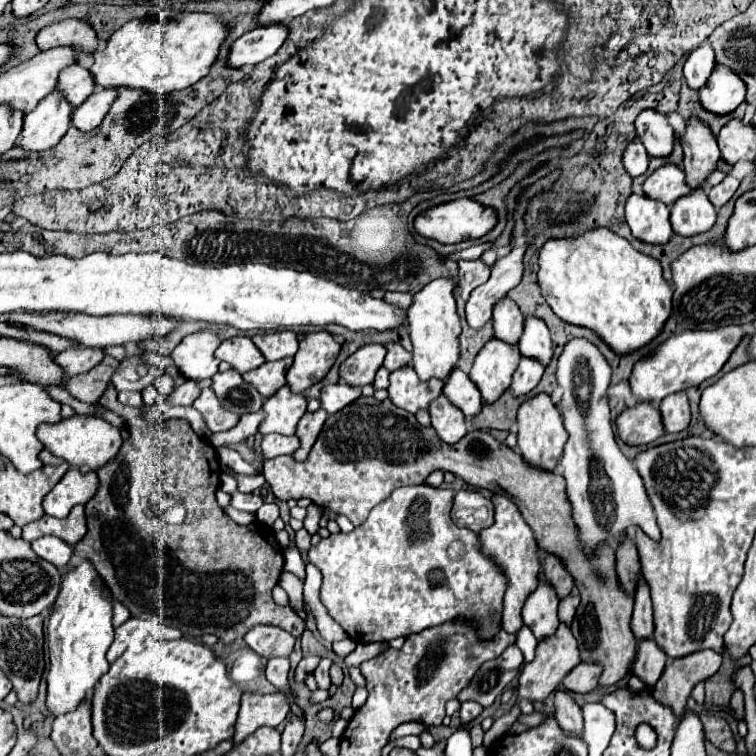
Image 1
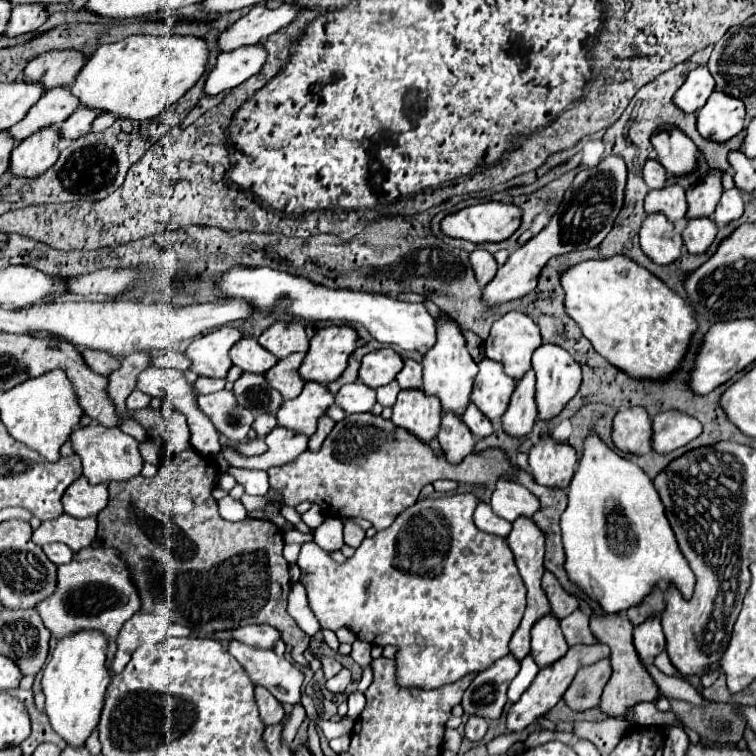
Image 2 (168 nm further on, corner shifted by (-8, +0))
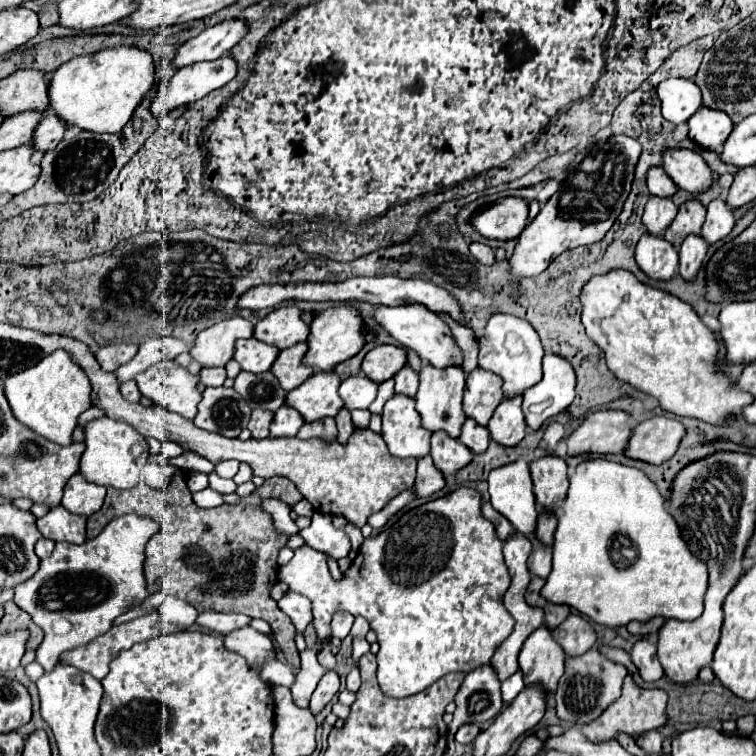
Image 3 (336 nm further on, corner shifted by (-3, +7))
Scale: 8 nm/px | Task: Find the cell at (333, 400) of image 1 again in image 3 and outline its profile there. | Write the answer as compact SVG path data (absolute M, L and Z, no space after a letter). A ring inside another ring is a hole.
M363 374L345 378L339 386L339 396L345 402L347 410L355 410L355 408L369 408L369 404L375 400L377 396L377 384L373 380L369 380Z

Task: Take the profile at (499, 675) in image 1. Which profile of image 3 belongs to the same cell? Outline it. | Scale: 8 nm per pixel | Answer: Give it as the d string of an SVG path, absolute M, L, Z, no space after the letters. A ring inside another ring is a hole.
M485 664L471 670L455 696L455 704L457 710L453 714L453 722L449 724L451 734L455 734L461 724L481 724L493 720L503 708L501 680L497 678L495 668L491 664Z

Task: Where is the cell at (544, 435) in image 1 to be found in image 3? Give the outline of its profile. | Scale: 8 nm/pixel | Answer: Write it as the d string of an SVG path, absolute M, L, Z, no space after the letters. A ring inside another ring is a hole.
M549 454L543 458L535 458L529 464L529 468L531 468L531 476L535 484L535 498L537 498L539 508L557 512L569 488L565 460Z

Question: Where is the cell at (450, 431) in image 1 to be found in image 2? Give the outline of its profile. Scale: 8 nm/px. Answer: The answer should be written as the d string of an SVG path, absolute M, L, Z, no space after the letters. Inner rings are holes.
M444 413L442 427L438 433L440 447L446 455L446 461L456 465L466 455L474 451L474 437L462 419L456 419L452 413Z

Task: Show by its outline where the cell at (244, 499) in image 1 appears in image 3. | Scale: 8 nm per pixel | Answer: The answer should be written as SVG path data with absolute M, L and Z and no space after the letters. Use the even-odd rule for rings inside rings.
M225 460L225 462L219 462L215 466L215 472L221 476L221 478L233 478L237 474L237 468L239 468L239 462L237 460Z

